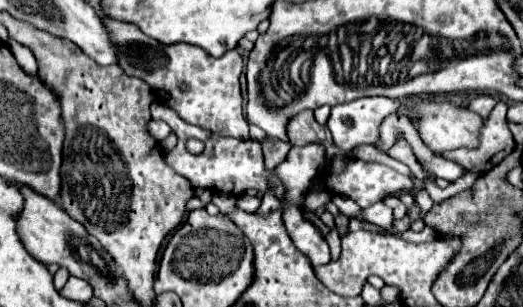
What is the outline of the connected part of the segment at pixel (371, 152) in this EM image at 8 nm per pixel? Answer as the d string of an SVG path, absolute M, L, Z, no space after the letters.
M361 146L355 151L355 157L363 160L376 161L386 164L406 176L411 176L410 169L403 163L391 158L387 153L381 153L375 147Z

